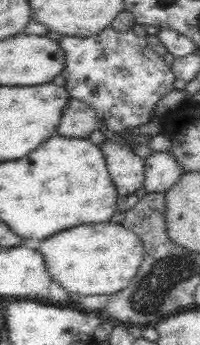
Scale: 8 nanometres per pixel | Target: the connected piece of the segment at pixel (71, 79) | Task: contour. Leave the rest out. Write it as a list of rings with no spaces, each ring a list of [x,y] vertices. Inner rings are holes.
[[[112,27],[106,28],[102,33],[98,33],[94,36],[88,37],[76,37],[76,36],[62,36],[59,40],[60,49],[64,51],[64,55],[66,55],[66,66],[64,66],[64,70],[62,70],[61,74],[66,79],[65,82],[65,90],[70,94],[71,98],[75,100],[80,100],[89,106],[92,106],[96,110],[96,115],[98,115],[98,120],[101,122],[105,122],[105,125],[112,130],[112,132],[116,134],[120,134],[121,136],[126,136],[127,130],[130,128],[136,128],[137,126],[142,126],[150,122],[150,120],[154,116],[154,108],[159,100],[161,100],[166,94],[169,94],[174,90],[173,82],[176,80],[174,77],[174,73],[172,73],[171,68],[166,65],[163,58],[157,54],[152,48],[149,47],[145,38],[136,36],[133,31],[129,32],[117,32]]]

